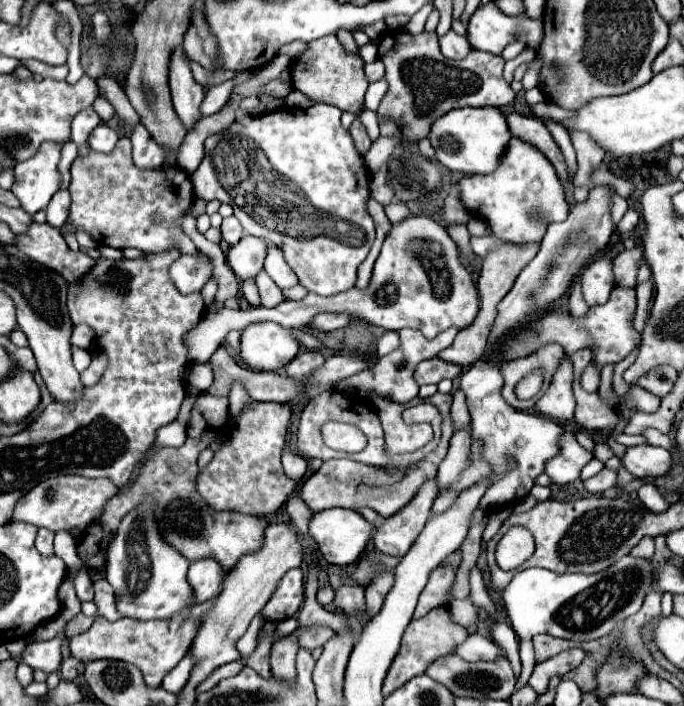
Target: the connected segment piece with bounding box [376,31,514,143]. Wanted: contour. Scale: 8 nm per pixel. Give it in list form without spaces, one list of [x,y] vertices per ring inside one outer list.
[[[406,31],[386,33],[378,43],[378,59],[386,67],[384,79],[388,81],[388,91],[376,111],[378,121],[392,119],[400,125],[408,143],[426,139],[432,123],[452,109],[484,105],[502,107],[514,101],[514,91],[502,77],[504,59],[500,55],[472,49],[462,61],[450,61],[440,53],[436,31],[422,31],[418,35]]]

